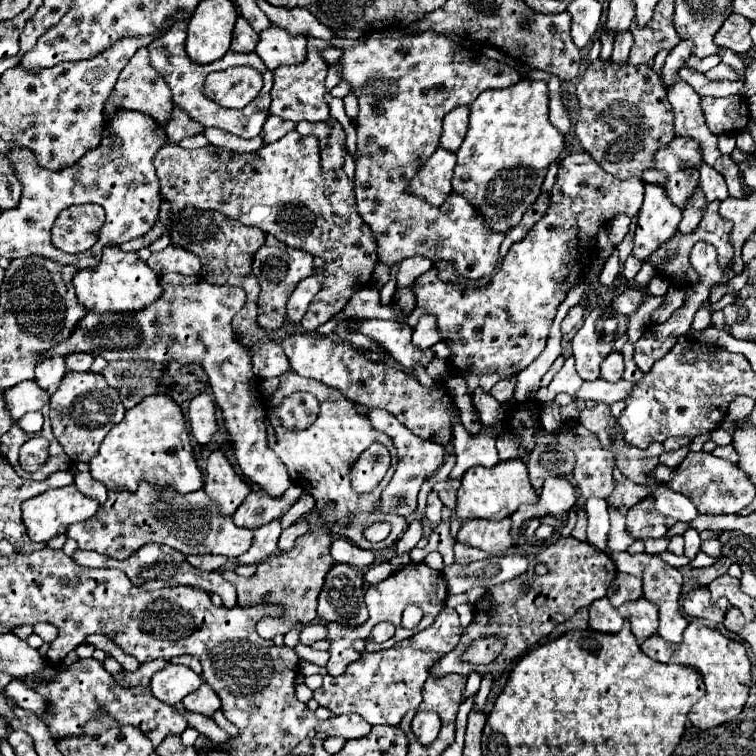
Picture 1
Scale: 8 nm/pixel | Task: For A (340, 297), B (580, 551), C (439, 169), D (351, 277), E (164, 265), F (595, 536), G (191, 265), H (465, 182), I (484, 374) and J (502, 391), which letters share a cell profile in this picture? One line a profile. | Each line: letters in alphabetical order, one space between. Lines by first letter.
A D
B
C
E G
F
H
I
J

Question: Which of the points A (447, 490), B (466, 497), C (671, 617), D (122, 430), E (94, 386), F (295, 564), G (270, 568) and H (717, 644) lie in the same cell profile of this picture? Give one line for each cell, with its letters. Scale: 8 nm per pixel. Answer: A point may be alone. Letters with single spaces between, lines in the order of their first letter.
A
B
C
D
E
F G
H

